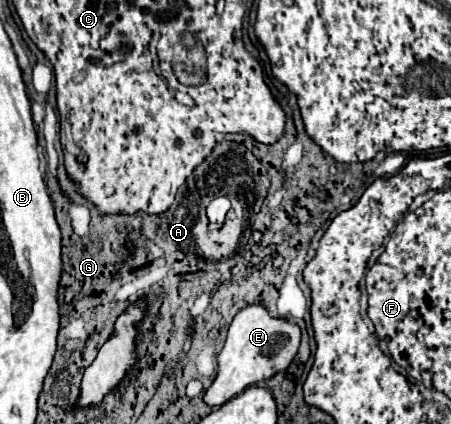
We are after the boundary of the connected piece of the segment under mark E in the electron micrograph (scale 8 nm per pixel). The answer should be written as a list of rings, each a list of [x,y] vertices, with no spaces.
[[[257,304],[239,310],[229,326],[227,342],[217,356],[217,366],[219,366],[217,378],[213,380],[209,390],[203,394],[205,404],[215,408],[223,406],[225,402],[239,396],[249,386],[269,380],[277,372],[283,372],[295,358],[299,350],[299,342],[301,342],[301,330],[297,324],[271,318],[269,312]]]

